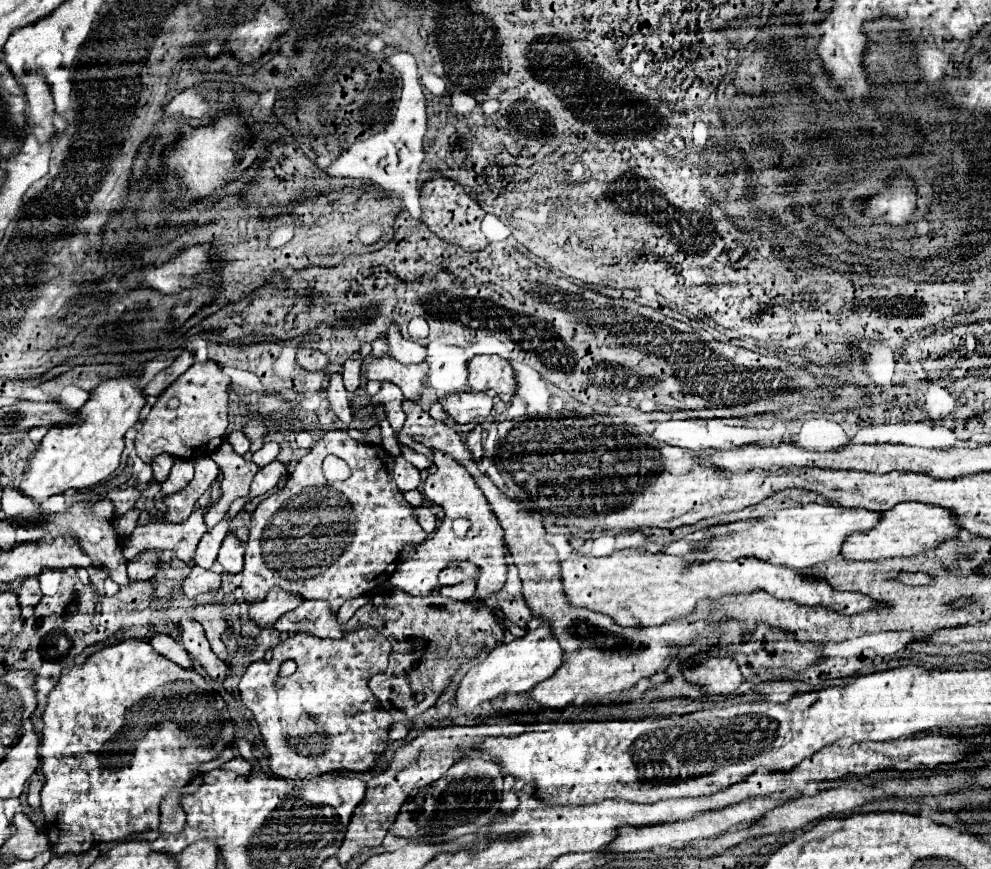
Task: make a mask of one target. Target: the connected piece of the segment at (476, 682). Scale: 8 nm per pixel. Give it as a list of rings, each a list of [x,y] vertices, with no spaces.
[[[542,624],[536,630],[528,630],[522,638],[514,638],[512,642],[492,650],[486,656],[486,660],[472,666],[456,690],[454,708],[468,714],[480,704],[490,702],[494,698],[528,692],[542,680],[552,676],[560,664],[562,664],[562,648],[554,640],[548,624]]]

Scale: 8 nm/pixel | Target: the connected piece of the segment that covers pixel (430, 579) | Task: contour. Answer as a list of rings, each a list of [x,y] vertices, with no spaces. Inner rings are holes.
[[[434,452],[434,464],[438,466],[438,470],[424,480],[424,492],[432,502],[444,508],[446,516],[440,522],[440,526],[430,534],[432,538],[422,542],[408,560],[398,564],[396,572],[390,578],[390,584],[406,592],[412,592],[416,596],[424,596],[438,586],[438,572],[442,568],[446,568],[450,562],[466,560],[478,566],[480,578],[478,578],[476,598],[486,600],[490,594],[502,590],[508,578],[502,526],[498,524],[494,512],[490,510],[488,500],[484,498],[472,476],[464,472],[464,468],[456,464],[456,460],[440,452]]]

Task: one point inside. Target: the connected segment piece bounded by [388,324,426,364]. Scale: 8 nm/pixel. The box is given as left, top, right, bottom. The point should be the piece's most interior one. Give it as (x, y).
(405, 351)

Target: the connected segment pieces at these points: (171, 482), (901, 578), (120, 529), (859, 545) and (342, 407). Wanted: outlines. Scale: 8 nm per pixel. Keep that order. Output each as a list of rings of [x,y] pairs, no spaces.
[[[174,458],[174,466],[172,466],[168,478],[166,478],[164,484],[162,484],[162,492],[160,492],[158,498],[156,498],[156,508],[162,510],[162,512],[166,512],[166,508],[164,508],[164,504],[162,504],[162,496],[168,496],[168,494],[172,494],[172,492],[178,492],[178,490],[186,488],[186,486],[190,484],[192,476],[194,476],[192,460]]]
[[[898,572],[896,574],[896,582],[900,584],[910,584],[910,586],[922,586],[922,584],[930,584],[934,578],[926,572]]]
[[[128,512],[128,514],[122,514],[122,516],[114,518],[114,520],[112,520],[112,526],[114,526],[116,534],[118,534],[120,538],[126,538],[126,536],[136,528],[138,516],[140,516],[140,512]]]
[[[902,502],[884,512],[880,524],[872,532],[860,536],[848,536],[842,556],[848,560],[878,560],[894,556],[912,556],[928,550],[936,550],[942,542],[958,538],[962,526],[958,524],[958,514],[948,508],[938,508],[922,502]]]
[[[334,372],[328,376],[328,386],[324,388],[326,398],[330,400],[330,406],[334,410],[334,414],[344,422],[350,424],[352,422],[352,410],[350,410],[350,402],[348,402],[348,392],[342,384],[342,374]]]

